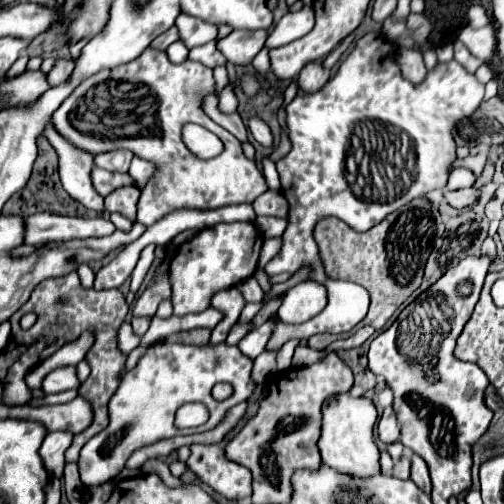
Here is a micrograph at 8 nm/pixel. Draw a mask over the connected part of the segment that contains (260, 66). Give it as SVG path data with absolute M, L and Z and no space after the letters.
M263 48L257 56L255 56L255 60L253 60L253 68L257 70L257 74L261 74L261 76L269 76L269 72L271 72L271 64L269 64L269 56L267 56L267 48Z

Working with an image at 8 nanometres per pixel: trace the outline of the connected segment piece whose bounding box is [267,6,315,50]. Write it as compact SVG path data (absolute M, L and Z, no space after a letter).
M303 6L299 12L287 12L271 30L267 38L267 48L285 46L305 34L309 34L315 26L315 14L311 6Z

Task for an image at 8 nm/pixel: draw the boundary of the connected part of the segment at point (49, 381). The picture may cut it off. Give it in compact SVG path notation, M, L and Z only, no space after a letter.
M65 366L65 368L57 368L53 372L49 372L43 380L43 392L45 394L57 394L63 390L71 390L71 388L79 388L79 380L75 376L75 368L73 366Z

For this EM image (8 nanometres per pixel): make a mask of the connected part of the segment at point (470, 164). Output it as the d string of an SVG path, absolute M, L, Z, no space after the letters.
M467 156L467 158L463 158L463 160L457 160L457 162L453 162L451 170L453 170L453 168L457 168L457 166L463 166L463 168L469 168L469 170L473 170L475 174L479 174L483 164L485 164L485 160L479 160L479 158L471 158L471 156Z

